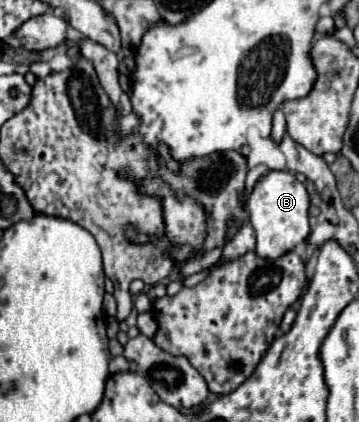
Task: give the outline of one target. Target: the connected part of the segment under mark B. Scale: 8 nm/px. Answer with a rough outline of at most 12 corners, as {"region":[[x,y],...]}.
{"region":[[269,172],[247,202],[255,252],[277,260],[309,236],[309,194]]}

